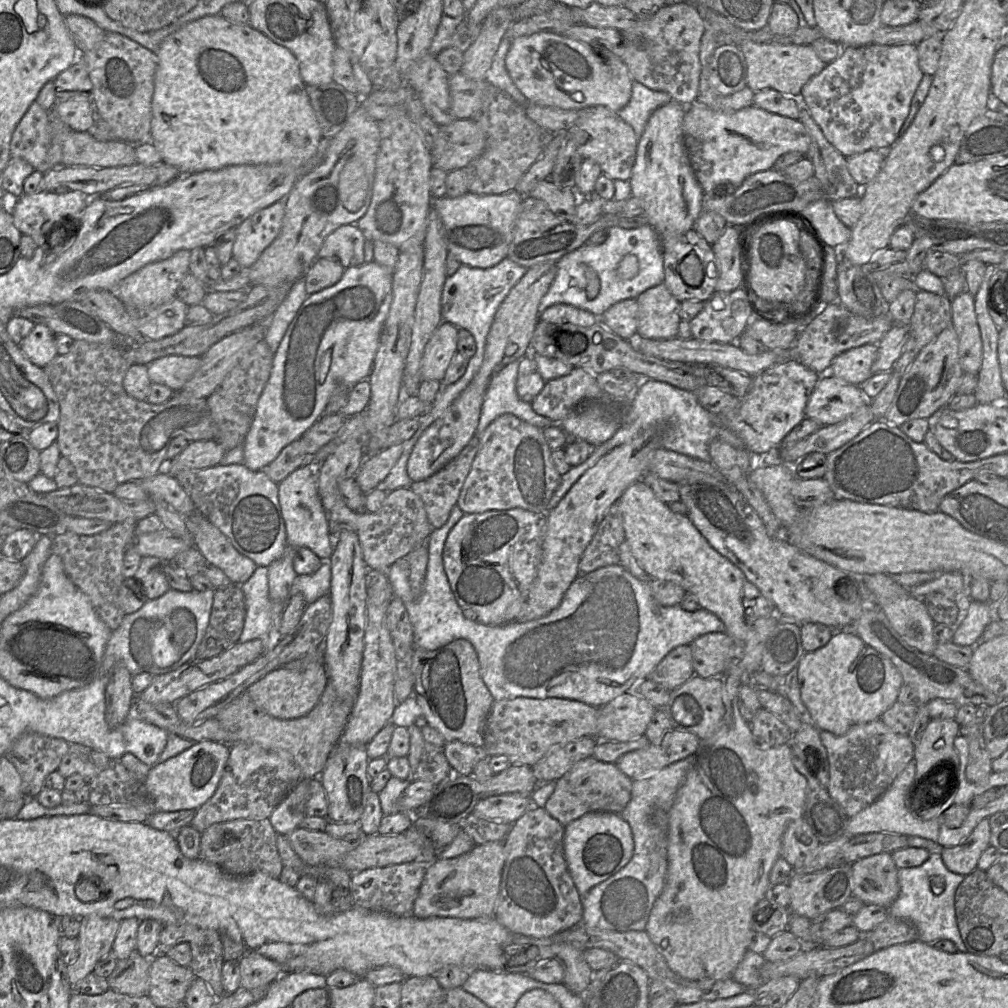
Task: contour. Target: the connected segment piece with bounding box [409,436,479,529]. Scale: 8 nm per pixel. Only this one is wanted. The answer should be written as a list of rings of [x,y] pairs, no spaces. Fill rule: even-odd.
[[[473,436],[461,452],[430,477],[412,482],[413,491],[424,504],[427,519],[433,529],[443,526],[457,500],[478,450],[479,439]]]

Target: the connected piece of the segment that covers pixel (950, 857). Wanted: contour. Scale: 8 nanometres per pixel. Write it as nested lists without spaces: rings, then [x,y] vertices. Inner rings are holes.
[[[982,819],[966,840],[954,847],[945,847],[941,857],[946,868],[956,874],[967,876],[977,869],[983,852],[990,846],[990,823]]]

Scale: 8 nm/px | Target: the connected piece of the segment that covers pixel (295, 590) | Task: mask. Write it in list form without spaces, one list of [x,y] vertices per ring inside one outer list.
[[[322,560],[320,568],[310,575],[296,575],[290,589],[290,596],[301,594],[307,604],[311,604],[323,595],[329,594],[331,567],[328,560]]]

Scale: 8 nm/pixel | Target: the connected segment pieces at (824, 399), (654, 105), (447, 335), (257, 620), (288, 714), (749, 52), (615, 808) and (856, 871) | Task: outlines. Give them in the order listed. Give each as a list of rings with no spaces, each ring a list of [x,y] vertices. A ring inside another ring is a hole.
[[[835,377],[817,381],[805,408],[805,416],[819,425],[833,425],[869,403],[861,387],[841,382]]]
[[[632,81],[631,98],[628,104],[617,114],[632,127],[639,138],[646,127],[651,114],[659,107],[671,102],[672,97],[662,91],[652,90],[640,82]]]
[[[443,321],[427,342],[421,360],[421,379],[441,381],[457,352],[458,330],[450,322]]]
[[[258,566],[240,587],[244,593],[246,615],[238,643],[268,638],[269,634],[273,634],[286,602],[270,599],[267,567]]]
[[[311,661],[305,668],[280,667],[250,685],[246,693],[270,716],[278,719],[297,719],[308,714],[319,702],[327,685],[327,673],[322,661]]]
[[[741,41],[738,46],[747,63],[747,86],[754,92],[774,89],[787,96],[800,98],[803,86],[826,66],[811,45]]]
[[[588,757],[576,763],[561,778],[545,804],[545,810],[564,827],[588,812],[611,812],[619,814],[631,799],[633,780],[615,763]]]
[[[879,853],[852,864],[852,896],[889,909],[899,895],[898,868],[891,853]]]

